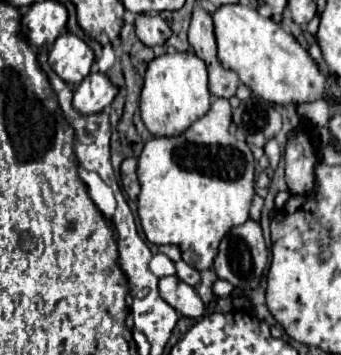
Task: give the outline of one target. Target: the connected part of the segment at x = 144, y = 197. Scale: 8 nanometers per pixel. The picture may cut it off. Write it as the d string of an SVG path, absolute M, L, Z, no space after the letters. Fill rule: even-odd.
M217 98L209 114L195 122L185 134L175 138L151 138L139 156L137 176L141 184L137 212L147 240L151 244L177 244L181 258L199 272L213 266L215 254L219 254L219 242L227 236L227 230L249 220L255 196L253 154L245 142L239 142L231 134L231 106L225 98Z

